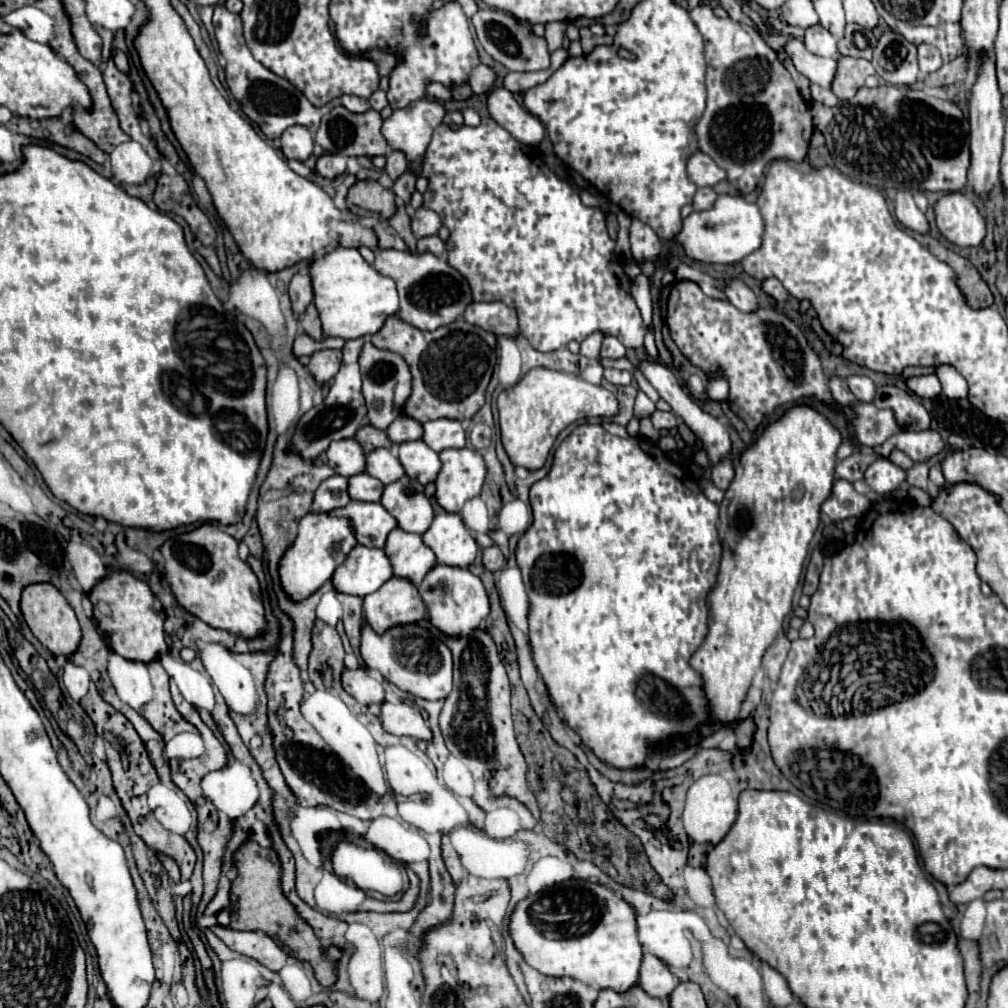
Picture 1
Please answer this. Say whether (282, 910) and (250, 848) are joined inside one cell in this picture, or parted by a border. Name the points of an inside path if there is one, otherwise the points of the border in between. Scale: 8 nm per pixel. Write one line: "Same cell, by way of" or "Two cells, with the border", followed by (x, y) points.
Same cell, by way of (260, 881)

